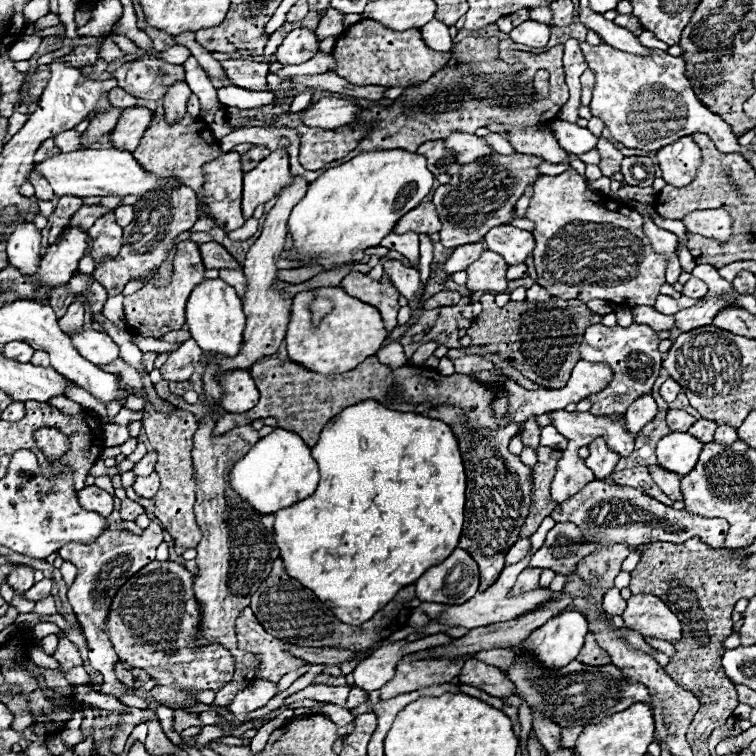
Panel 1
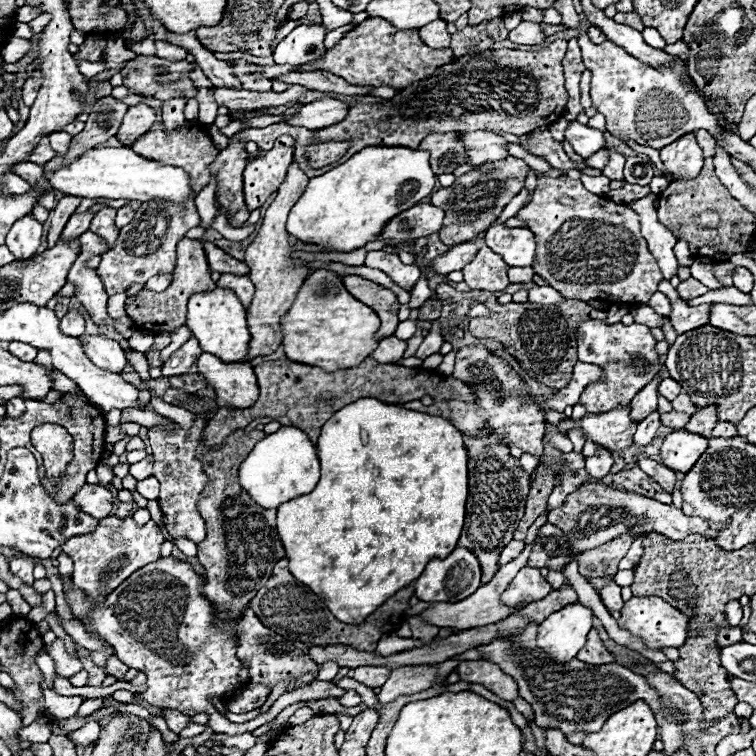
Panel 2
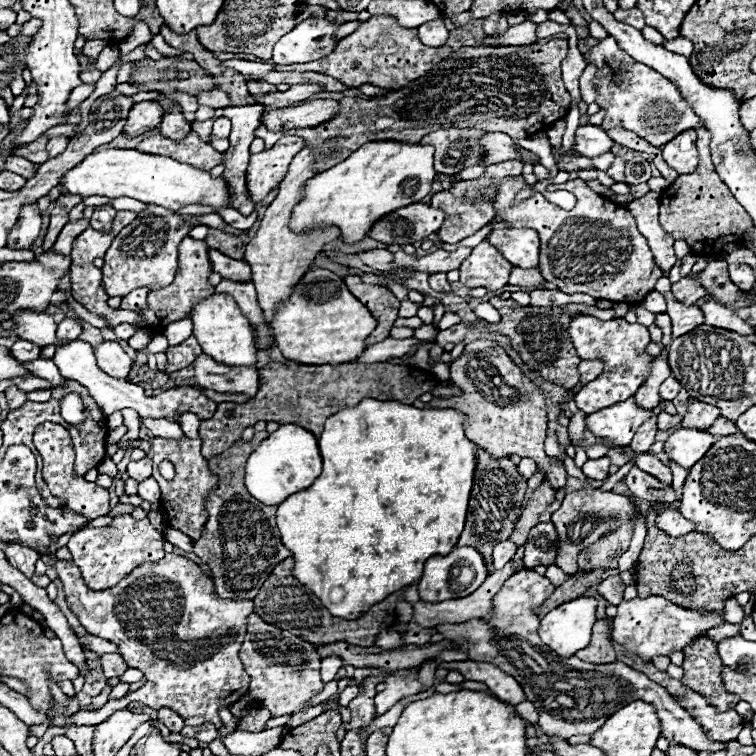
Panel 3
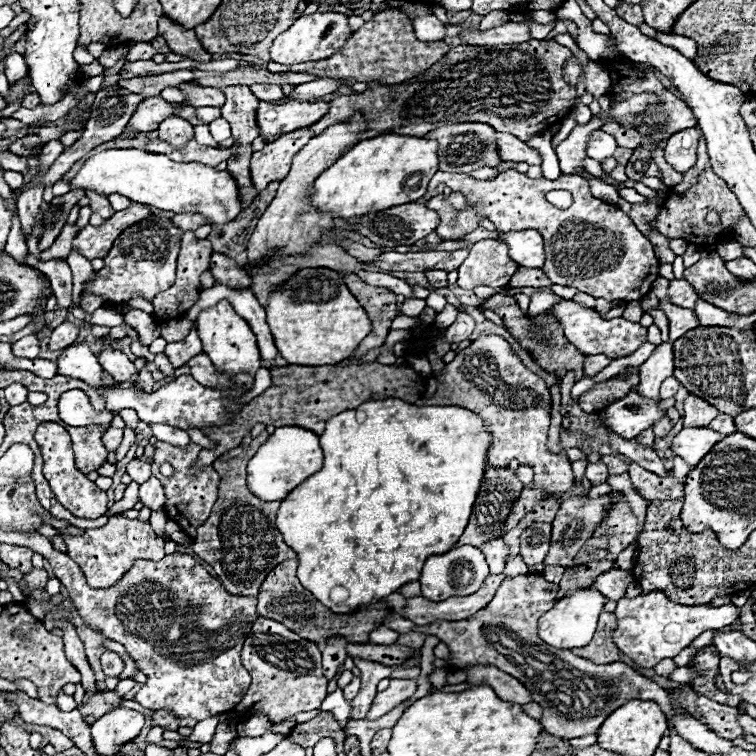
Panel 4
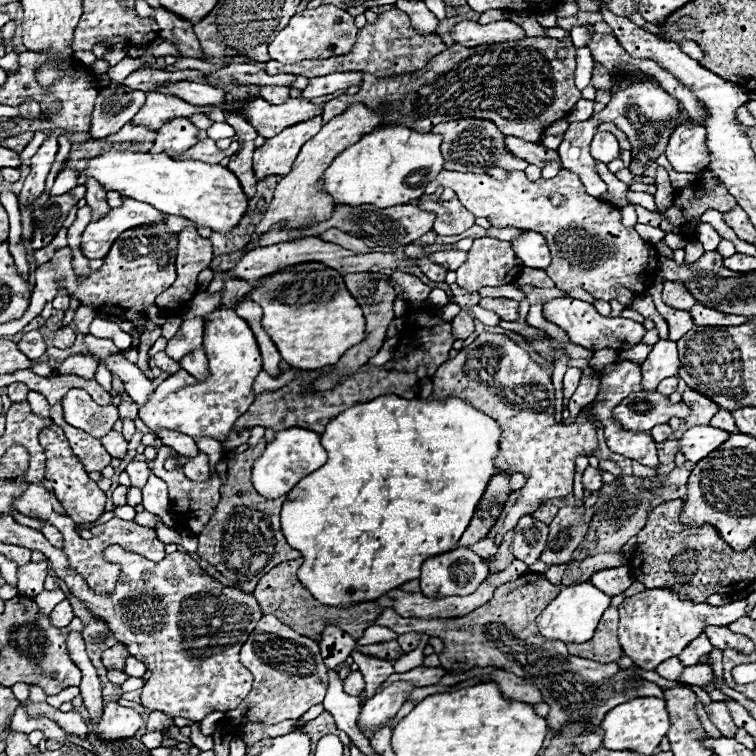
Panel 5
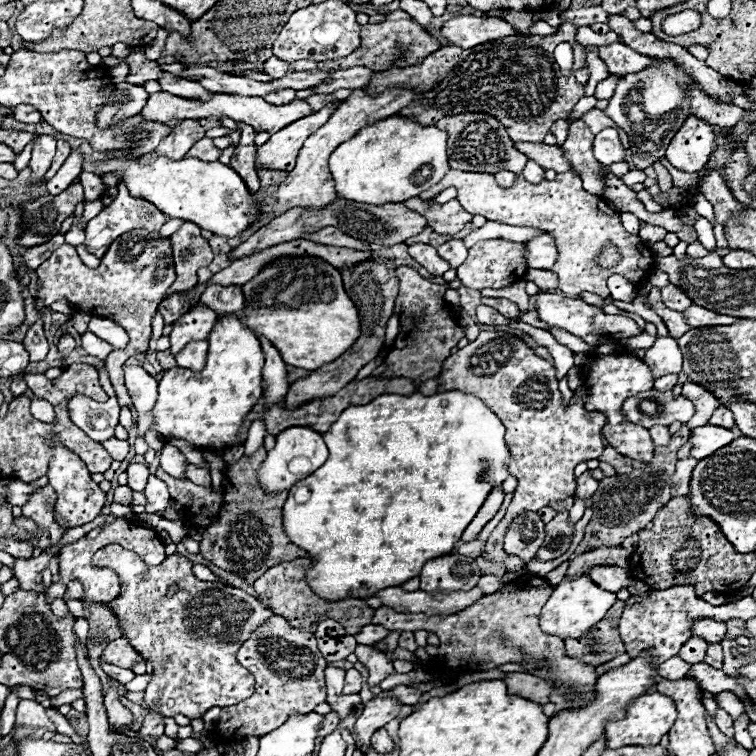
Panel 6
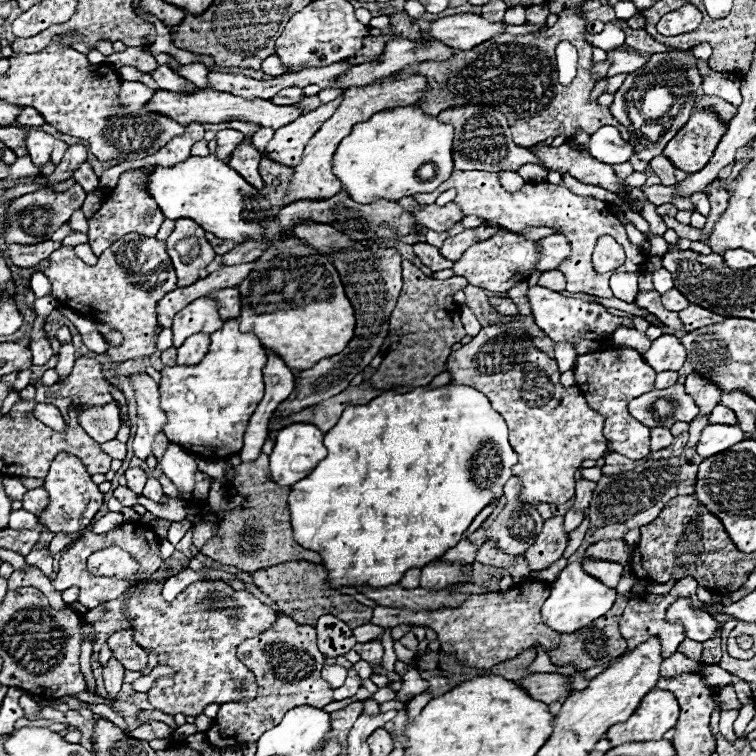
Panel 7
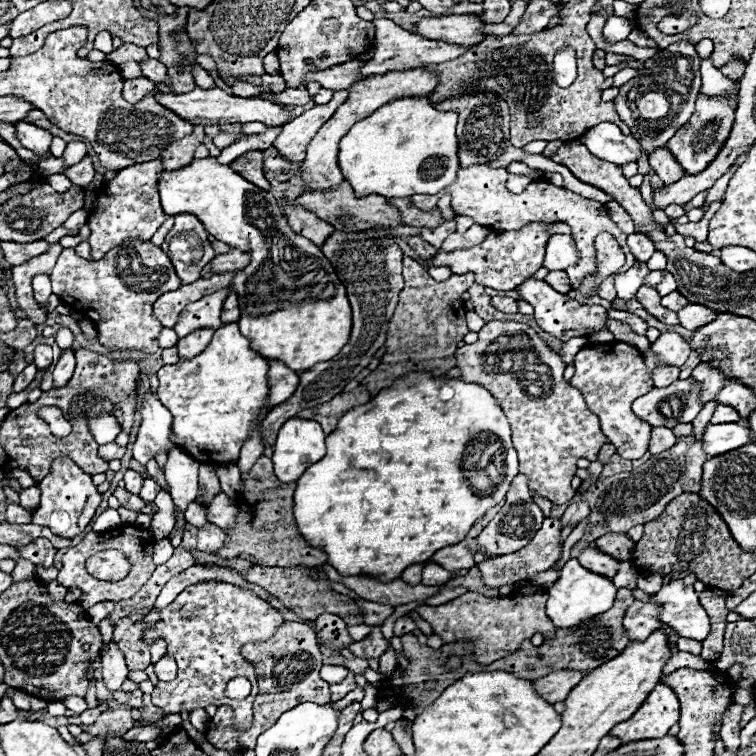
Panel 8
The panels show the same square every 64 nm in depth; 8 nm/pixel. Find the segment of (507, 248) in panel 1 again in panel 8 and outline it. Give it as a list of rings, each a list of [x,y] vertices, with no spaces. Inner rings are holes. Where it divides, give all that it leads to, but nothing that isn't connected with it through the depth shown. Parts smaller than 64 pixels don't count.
[[[554,234],[546,244],[544,268],[548,270],[566,270],[578,262],[578,252],[570,234]]]

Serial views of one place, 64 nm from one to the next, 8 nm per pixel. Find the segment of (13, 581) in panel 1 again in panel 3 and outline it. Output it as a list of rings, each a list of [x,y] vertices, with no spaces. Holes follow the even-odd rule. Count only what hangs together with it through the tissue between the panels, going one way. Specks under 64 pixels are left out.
[[[8,544],[6,550],[4,550],[4,554],[6,554],[8,562],[10,562],[16,570],[20,570],[20,572],[24,572],[24,576],[32,578],[32,574],[34,574],[34,564],[36,564],[36,560],[40,558],[34,550],[24,548],[24,546],[20,546],[20,544]]]

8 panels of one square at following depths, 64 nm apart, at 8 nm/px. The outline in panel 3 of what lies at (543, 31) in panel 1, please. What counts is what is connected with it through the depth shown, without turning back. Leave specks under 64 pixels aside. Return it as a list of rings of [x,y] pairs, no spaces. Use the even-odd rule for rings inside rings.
[[[522,22],[518,26],[510,26],[500,38],[498,42],[508,46],[508,44],[534,44],[536,38],[536,24],[534,22]]]

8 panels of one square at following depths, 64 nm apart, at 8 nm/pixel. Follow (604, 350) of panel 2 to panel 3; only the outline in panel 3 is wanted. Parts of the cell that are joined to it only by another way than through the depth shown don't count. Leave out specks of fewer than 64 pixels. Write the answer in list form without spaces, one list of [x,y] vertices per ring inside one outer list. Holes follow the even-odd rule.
[[[580,314],[580,316],[574,316],[574,320],[570,322],[568,334],[570,334],[570,340],[574,342],[574,346],[578,350],[578,356],[582,360],[602,360],[604,364],[608,364],[608,368],[604,368],[604,372],[594,382],[588,382],[574,396],[576,406],[580,410],[584,410],[586,414],[592,414],[592,412],[608,408],[616,402],[628,400],[630,396],[636,394],[640,384],[644,384],[644,380],[648,378],[654,356],[642,358],[646,346],[652,342],[650,332],[648,332],[646,326],[628,324],[624,318],[604,322],[604,320],[598,320],[594,316]]]

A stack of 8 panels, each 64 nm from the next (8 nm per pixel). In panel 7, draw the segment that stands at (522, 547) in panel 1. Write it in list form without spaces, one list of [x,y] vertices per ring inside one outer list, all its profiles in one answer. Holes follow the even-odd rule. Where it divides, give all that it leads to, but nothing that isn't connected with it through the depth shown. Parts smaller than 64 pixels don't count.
[[[460,540],[460,544],[450,548],[440,560],[448,560],[448,562],[462,560],[464,564],[472,564],[476,558],[476,552],[478,552],[478,546],[474,546],[470,540]]]

